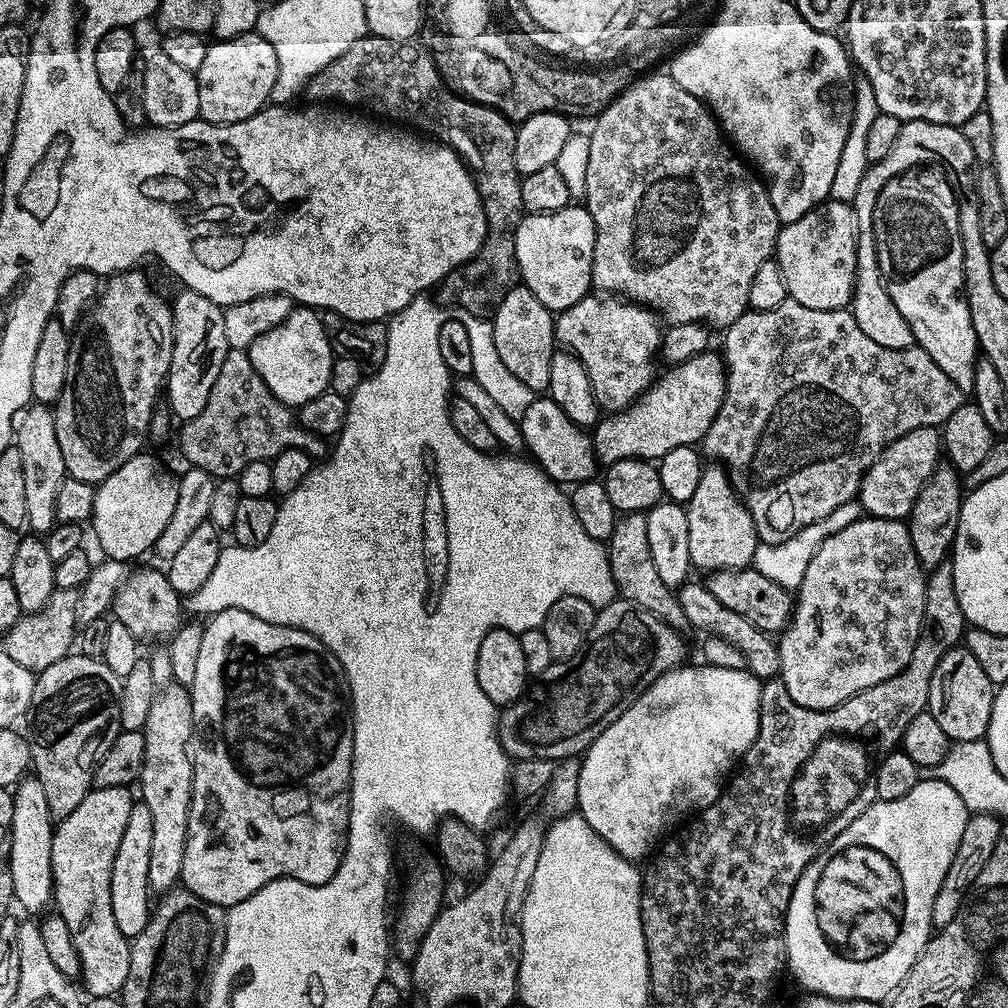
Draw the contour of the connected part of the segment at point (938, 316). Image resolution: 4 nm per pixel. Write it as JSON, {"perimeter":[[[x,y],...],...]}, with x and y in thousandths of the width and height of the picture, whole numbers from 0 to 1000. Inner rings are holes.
{"perimeter":[[[906,169],[895,175],[886,175],[885,179],[871,192],[871,200],[867,204],[867,240],[871,248],[871,264],[877,273],[877,283],[887,304],[891,304],[891,312],[895,312],[895,315],[899,315],[905,328],[908,344],[919,347],[919,351],[923,351],[923,355],[927,355],[927,359],[931,359],[931,364],[941,373],[942,379],[946,379],[946,383],[950,383],[950,387],[954,387],[957,391],[963,390],[966,383],[967,365],[973,347],[968,334],[968,324],[962,312],[962,304],[956,291],[956,233],[952,231],[952,204],[943,182],[929,169]]]}

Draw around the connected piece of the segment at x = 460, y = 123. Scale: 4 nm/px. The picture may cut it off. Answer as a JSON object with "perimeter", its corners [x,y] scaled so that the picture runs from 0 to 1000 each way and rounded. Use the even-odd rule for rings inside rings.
{"perimeter":[[[363,35],[351,42],[351,46],[347,46],[347,50],[339,54],[339,58],[333,58],[327,65],[313,73],[306,81],[304,91],[305,94],[310,94],[313,98],[311,100],[313,101],[332,101],[337,105],[358,103],[362,112],[385,121],[396,121],[414,132],[424,133],[455,153],[457,159],[463,163],[468,178],[472,180],[476,199],[480,202],[480,211],[484,217],[484,236],[469,258],[463,258],[458,265],[452,266],[441,278],[437,279],[435,298],[438,303],[449,302],[449,307],[487,315],[492,313],[498,296],[502,296],[502,292],[506,292],[508,285],[516,278],[516,265],[512,255],[512,229],[522,211],[518,204],[518,176],[510,165],[512,127],[509,120],[504,119],[497,111],[491,111],[481,103],[471,103],[463,95],[449,91],[441,83],[428,55],[420,47],[412,48],[411,45],[409,42]]]}

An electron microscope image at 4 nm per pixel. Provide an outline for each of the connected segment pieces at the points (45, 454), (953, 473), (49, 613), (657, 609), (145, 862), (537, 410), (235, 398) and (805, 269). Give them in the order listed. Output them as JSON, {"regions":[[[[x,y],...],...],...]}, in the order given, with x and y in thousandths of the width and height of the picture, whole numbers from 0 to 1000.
{"regions":[[[[29,399],[12,416],[12,440],[22,450],[22,467],[26,474],[27,523],[36,530],[47,530],[57,519],[58,482],[65,475],[62,445],[58,443],[56,411],[49,402]]],[[[939,458],[930,460],[915,482],[899,519],[903,526],[903,538],[907,538],[907,550],[911,550],[911,558],[918,565],[930,563],[941,555],[950,530],[950,514],[957,491],[953,469]]],[[[57,583],[46,597],[46,601],[42,601],[42,605],[21,610],[20,615],[14,617],[14,621],[10,621],[10,625],[2,633],[6,649],[10,649],[14,657],[26,661],[26,665],[34,669],[46,665],[46,661],[54,661],[54,657],[68,650],[72,646],[73,636],[77,630],[76,594],[76,584]]],[[[624,508],[612,515],[609,526],[601,538],[605,569],[609,569],[612,588],[618,594],[632,599],[637,605],[649,609],[666,623],[679,625],[684,622],[681,610],[674,600],[674,593],[668,584],[657,577],[653,564],[649,563],[649,553],[645,551],[645,538],[641,535],[641,511],[637,508]]],[[[142,796],[132,797],[121,835],[117,835],[117,847],[113,847],[113,863],[109,867],[109,900],[113,902],[113,915],[117,923],[128,931],[133,931],[145,923],[149,908],[149,839],[151,838],[153,814],[149,804]]],[[[532,395],[514,418],[523,451],[530,459],[557,482],[580,480],[592,471],[593,461],[587,445],[587,434],[574,425],[546,395]]],[[[227,345],[223,359],[212,378],[211,386],[200,403],[200,411],[196,411],[191,417],[182,418],[179,429],[179,444],[183,447],[186,459],[192,464],[204,466],[212,474],[234,474],[238,467],[248,458],[270,457],[280,446],[289,444],[300,444],[305,452],[317,454],[322,451],[322,438],[318,434],[298,421],[295,410],[287,402],[281,399],[270,390],[268,383],[260,379],[260,371],[252,367],[252,359],[248,359],[245,348],[240,345]]],[[[824,196],[813,202],[807,209],[796,212],[792,220],[784,220],[775,225],[772,236],[770,237],[770,248],[768,257],[770,263],[776,268],[776,276],[780,276],[780,288],[785,298],[792,300],[796,304],[804,304],[804,308],[831,308],[832,306],[841,306],[845,301],[845,289],[849,283],[849,261],[851,260],[851,220],[847,216],[847,208],[844,201],[836,198],[826,198]]]]}

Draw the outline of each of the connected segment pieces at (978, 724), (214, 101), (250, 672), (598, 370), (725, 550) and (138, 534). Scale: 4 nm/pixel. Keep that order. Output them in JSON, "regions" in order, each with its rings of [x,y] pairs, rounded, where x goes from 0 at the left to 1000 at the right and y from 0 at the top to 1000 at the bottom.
{"regions":[[[[949,641],[939,647],[935,657],[931,657],[931,665],[927,665],[927,673],[923,673],[923,692],[919,705],[927,708],[927,713],[935,719],[935,725],[940,729],[941,735],[956,737],[975,734],[980,729],[987,691],[988,683],[982,673],[978,673],[966,649],[962,649],[960,643]]],[[[248,31],[243,36],[207,43],[204,58],[192,74],[196,81],[197,118],[210,123],[236,122],[248,117],[269,100],[272,77],[276,77],[276,54],[272,54],[272,46],[268,46],[264,38],[260,38],[253,31]]],[[[225,603],[215,607],[202,619],[200,641],[196,644],[196,658],[188,686],[192,708],[188,739],[190,795],[187,809],[185,847],[181,851],[178,876],[196,887],[196,891],[212,895],[225,903],[273,873],[285,871],[305,877],[327,875],[341,850],[341,840],[345,838],[345,799],[351,748],[348,687],[341,662],[335,657],[335,653],[331,653],[329,646],[304,625],[269,619],[260,613],[252,613],[252,609],[244,609],[244,605]]],[[[584,292],[578,294],[569,304],[555,311],[550,320],[553,342],[559,348],[571,353],[573,359],[577,359],[581,372],[585,375],[585,383],[589,387],[591,402],[600,410],[618,409],[638,393],[652,376],[651,361],[657,336],[657,317],[648,307],[610,292]]],[[[714,462],[699,463],[688,494],[681,501],[685,518],[685,554],[688,564],[699,563],[699,568],[723,567],[729,563],[741,563],[746,560],[752,539],[748,514],[730,491],[726,476]]],[[[140,448],[123,458],[117,466],[99,481],[96,481],[93,506],[89,517],[90,524],[102,543],[101,549],[106,555],[129,558],[131,554],[141,551],[146,545],[152,545],[156,534],[165,524],[166,518],[172,513],[173,504],[179,493],[179,479],[175,470],[167,468],[166,464],[158,460],[154,452]]]]}

